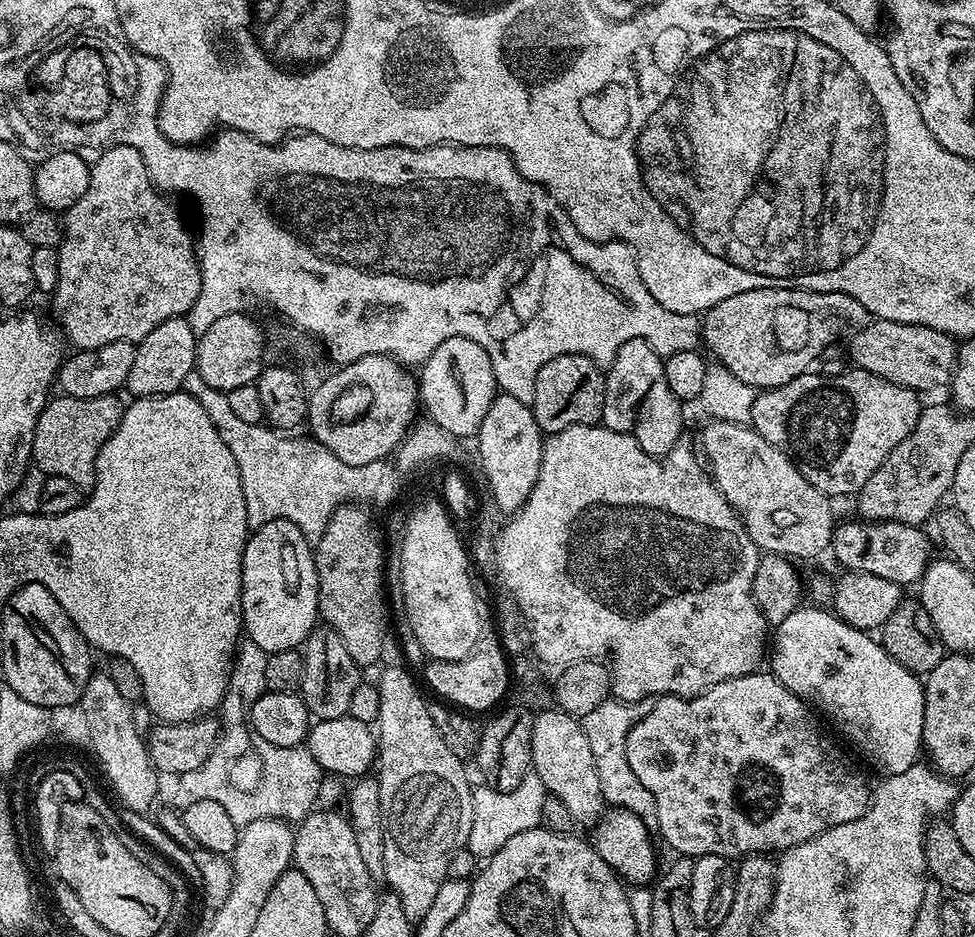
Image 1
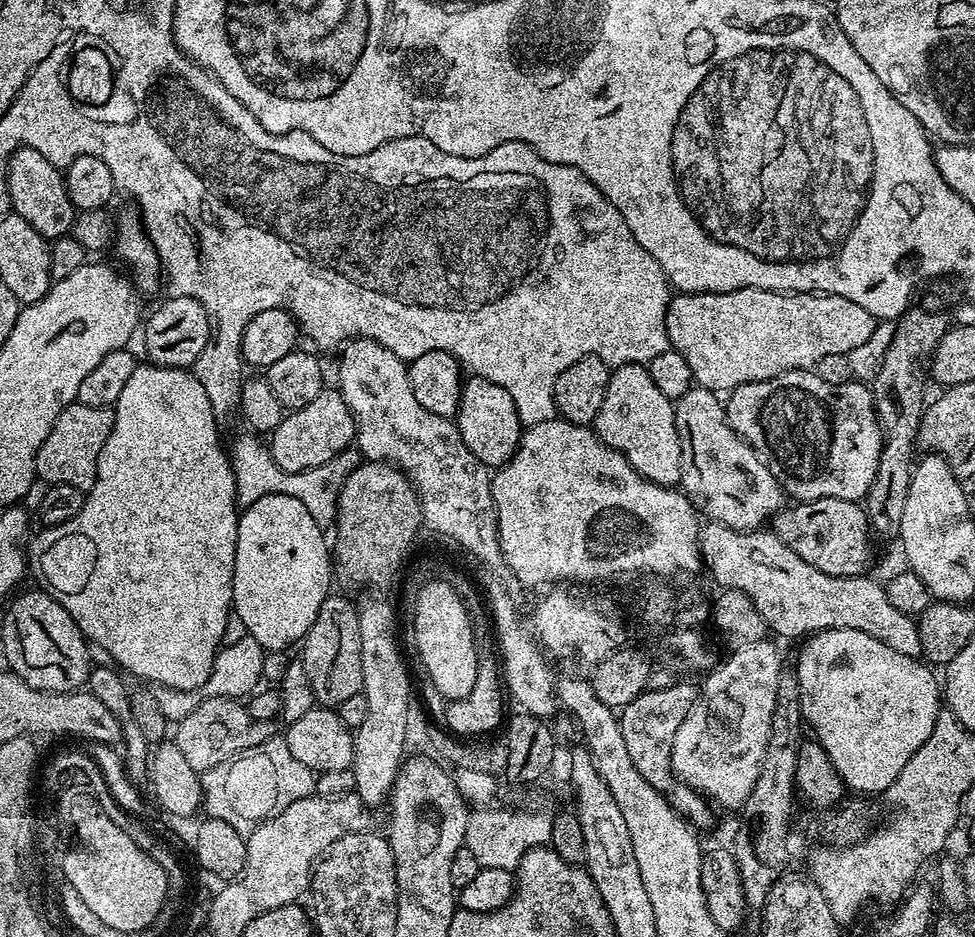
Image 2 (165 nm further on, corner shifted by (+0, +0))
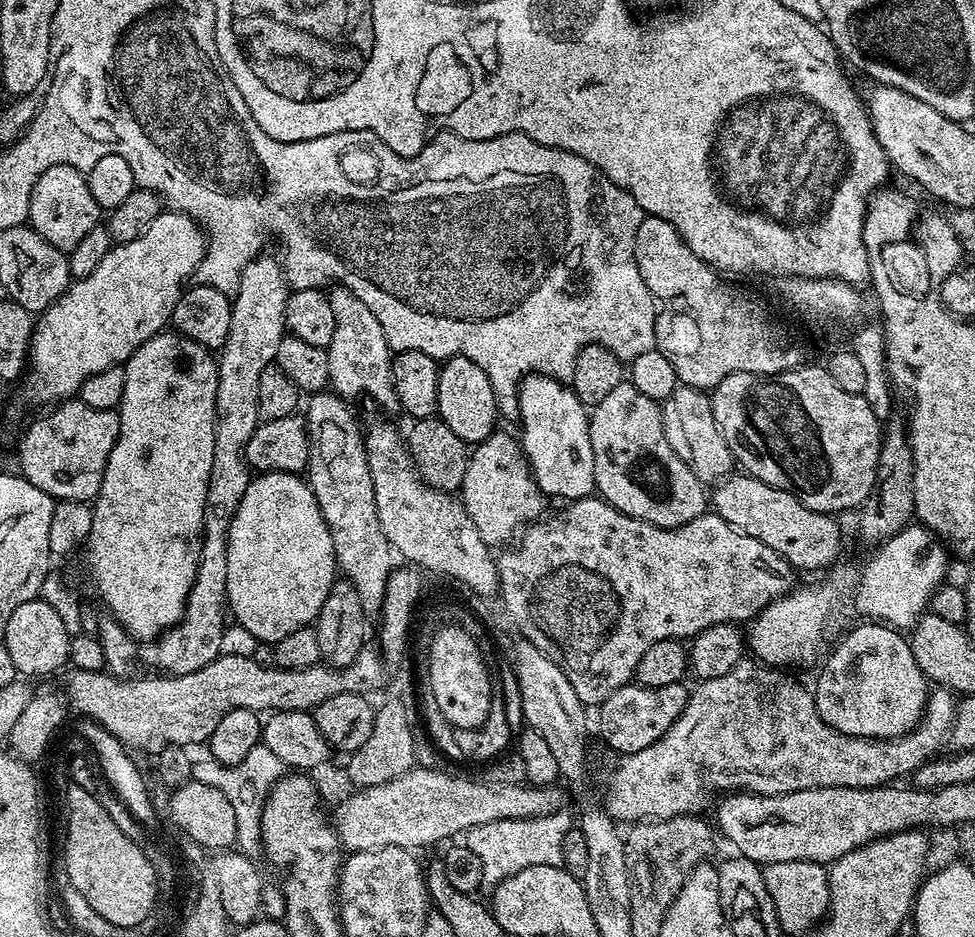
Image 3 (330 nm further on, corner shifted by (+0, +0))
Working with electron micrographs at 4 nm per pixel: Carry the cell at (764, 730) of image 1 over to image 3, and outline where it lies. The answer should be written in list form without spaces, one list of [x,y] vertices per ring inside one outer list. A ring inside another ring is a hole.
[[[635,682],[623,684],[598,705],[600,712],[599,739],[619,754],[637,752],[661,740],[670,726],[688,705],[689,689],[683,683],[657,688],[641,688]]]

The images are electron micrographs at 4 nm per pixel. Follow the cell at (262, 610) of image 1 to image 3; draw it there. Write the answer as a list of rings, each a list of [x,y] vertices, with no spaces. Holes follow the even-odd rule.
[[[261,472],[253,475],[246,486],[246,494],[230,522],[228,557],[226,558],[227,607],[234,615],[235,623],[241,624],[257,642],[273,646],[282,638],[294,634],[294,630],[309,627],[326,602],[333,584],[338,579],[334,542],[322,518],[322,510],[310,490],[307,479],[295,472]]]

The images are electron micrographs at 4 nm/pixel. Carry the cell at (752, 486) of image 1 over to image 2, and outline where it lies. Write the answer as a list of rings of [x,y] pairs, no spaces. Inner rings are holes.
[[[694,386],[682,399],[675,401],[676,428],[680,432],[680,445],[682,446],[682,470],[680,471],[679,487],[682,489],[684,495],[688,497],[689,502],[692,503],[693,508],[696,509],[701,517],[707,518],[709,521],[718,524],[724,524],[726,527],[733,528],[739,532],[755,532],[763,529],[765,525],[767,525],[769,521],[771,521],[773,517],[785,507],[786,493],[784,489],[780,487],[779,482],[774,478],[774,474],[770,474],[766,462],[760,458],[759,454],[753,450],[746,441],[744,441],[744,437],[739,436],[736,431],[728,425],[725,405],[721,403],[721,401],[719,404],[716,400],[719,400],[717,393],[711,392],[709,388]]]

